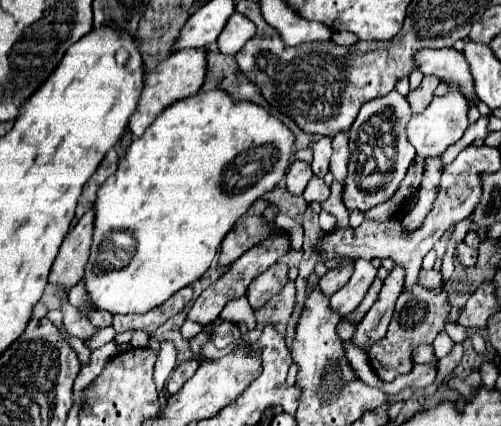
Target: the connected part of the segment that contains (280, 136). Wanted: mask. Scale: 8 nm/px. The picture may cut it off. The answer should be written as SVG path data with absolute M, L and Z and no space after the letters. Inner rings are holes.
M223 89L197 93L169 105L151 127L131 143L121 157L115 175L111 175L97 193L93 247L85 267L91 303L109 313L145 313L167 301L181 287L197 281L209 269L219 243L237 219L285 177L285 171L291 165L293 145L295 135L283 121L257 103L233 99L233 95ZM113 229L131 231L137 239L137 249L129 265L125 265L125 239L123 247L117 247L117 239L121 237L113 237Z

